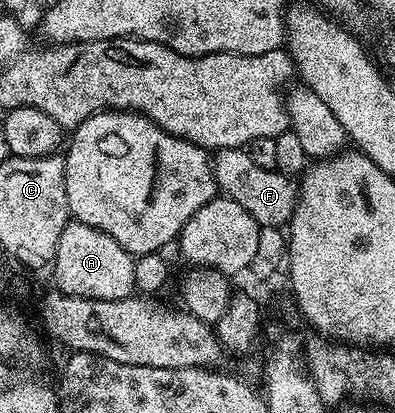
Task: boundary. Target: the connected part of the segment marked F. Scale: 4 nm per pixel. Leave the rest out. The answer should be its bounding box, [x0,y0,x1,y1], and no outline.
[211,147,297,228]

